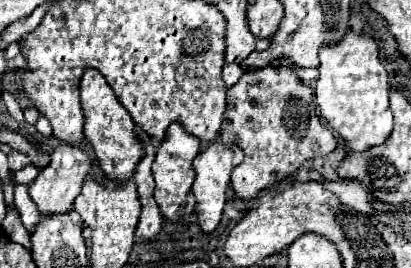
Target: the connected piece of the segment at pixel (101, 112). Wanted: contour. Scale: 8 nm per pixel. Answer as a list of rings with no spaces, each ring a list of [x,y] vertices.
[[[88,71],[82,79],[80,87],[80,97],[82,97],[82,109],[84,109],[84,135],[92,143],[94,153],[98,157],[98,163],[106,177],[114,183],[126,183],[132,179],[136,163],[144,157],[144,145],[138,139],[136,125],[128,111],[118,103],[114,97],[114,91],[108,87],[106,79],[98,71]]]

